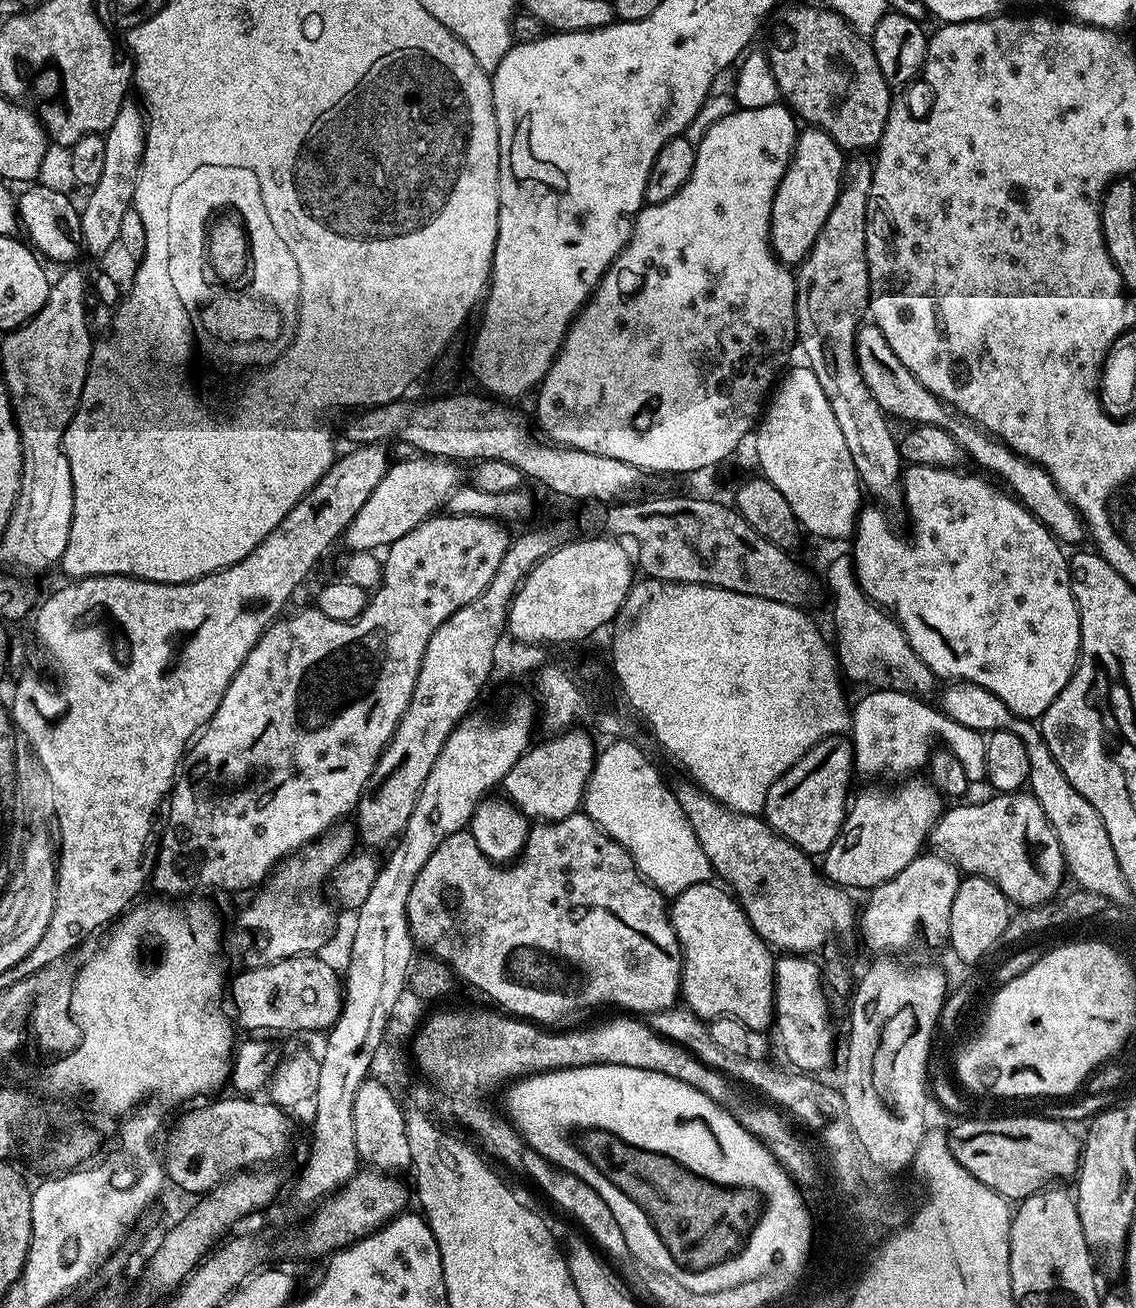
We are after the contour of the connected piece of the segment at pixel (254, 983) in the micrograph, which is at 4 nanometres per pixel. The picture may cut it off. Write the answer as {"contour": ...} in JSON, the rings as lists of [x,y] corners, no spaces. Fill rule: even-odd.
{"contour":[[[320,954],[310,956],[295,956],[282,958],[282,962],[274,962],[270,966],[258,966],[240,970],[236,977],[230,980],[230,1000],[234,1020],[248,1031],[248,1034],[268,1034],[264,1032],[320,1032],[332,1027],[333,1022],[340,1017],[344,1008],[344,993],[342,976],[335,972],[324,961]]]}

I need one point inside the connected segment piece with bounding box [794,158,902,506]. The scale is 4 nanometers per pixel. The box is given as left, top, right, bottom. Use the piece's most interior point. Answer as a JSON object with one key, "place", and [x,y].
{"place":[832,283]}

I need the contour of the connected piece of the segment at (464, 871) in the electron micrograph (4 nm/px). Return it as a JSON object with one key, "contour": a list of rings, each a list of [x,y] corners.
{"contour":[[[583,811],[561,820],[533,823],[528,830],[524,851],[507,866],[495,864],[490,858],[486,858],[466,830],[446,838],[446,842],[442,842],[442,846],[438,846],[438,850],[430,854],[430,862],[422,866],[410,890],[408,925],[412,931],[413,941],[417,945],[425,944],[432,951],[429,953],[449,965],[463,983],[465,980],[466,983],[473,984],[478,991],[485,992],[492,1000],[497,1000],[501,1004],[497,1005],[511,1015],[539,1022],[544,1026],[555,1025],[552,1024],[555,1020],[560,1020],[571,1012],[580,1012],[583,1008],[596,1008],[599,1004],[613,1004],[616,1008],[629,1008],[632,1012],[651,1014],[673,1007],[681,999],[680,975],[684,969],[684,961],[680,943],[672,929],[670,908],[664,893],[659,892],[641,876],[627,850],[618,841],[610,839]]]}

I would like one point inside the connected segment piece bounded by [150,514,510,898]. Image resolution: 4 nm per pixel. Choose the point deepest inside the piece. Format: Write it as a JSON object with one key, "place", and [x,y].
{"place":[285,758]}

